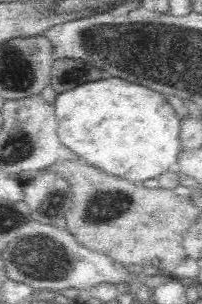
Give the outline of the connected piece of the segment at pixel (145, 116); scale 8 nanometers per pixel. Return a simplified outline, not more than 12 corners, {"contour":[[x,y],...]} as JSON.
{"contour":[[99,77],[58,93],[62,144],[143,182],[178,164],[161,91]]}

